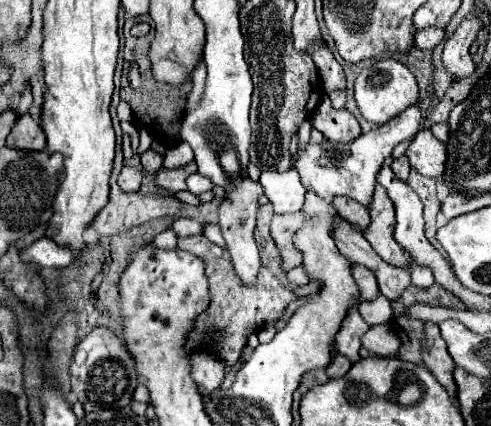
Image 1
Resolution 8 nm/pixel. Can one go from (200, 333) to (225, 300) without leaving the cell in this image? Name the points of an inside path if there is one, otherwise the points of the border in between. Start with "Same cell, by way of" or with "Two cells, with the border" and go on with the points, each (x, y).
Same cell, by way of (215, 307)

